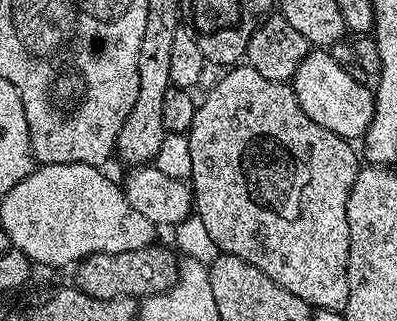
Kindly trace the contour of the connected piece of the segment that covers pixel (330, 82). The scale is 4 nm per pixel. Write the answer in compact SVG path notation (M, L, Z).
M323 48L308 49L295 73L293 89L305 116L317 120L321 128L329 128L329 132L348 140L362 139L366 135L375 111L372 87L355 82L350 69L343 67L331 52Z

